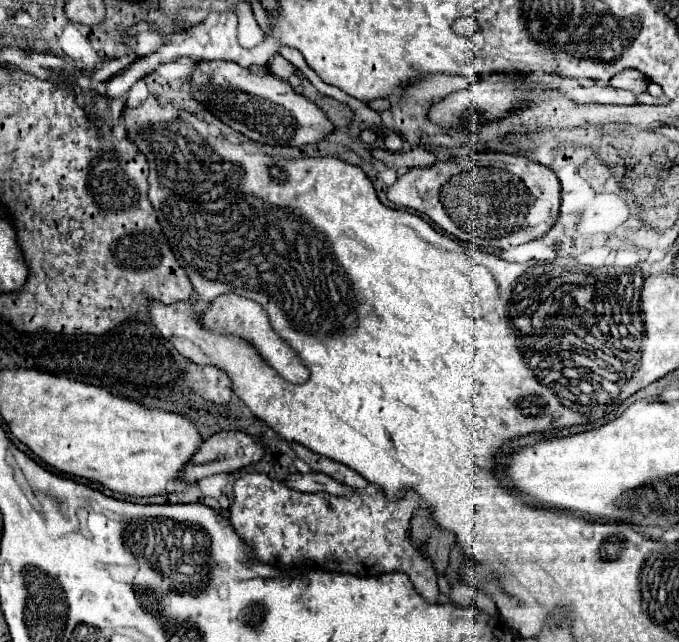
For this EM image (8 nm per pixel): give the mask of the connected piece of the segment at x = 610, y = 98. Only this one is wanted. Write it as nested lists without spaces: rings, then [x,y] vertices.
[[[592,86],[592,88],[578,88],[568,92],[568,96],[580,104],[596,102],[596,104],[638,104],[638,98],[630,90],[618,90],[614,86]]]

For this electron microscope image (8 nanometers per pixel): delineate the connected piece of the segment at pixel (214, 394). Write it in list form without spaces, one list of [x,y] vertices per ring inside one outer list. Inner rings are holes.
[[[190,364],[186,372],[186,382],[192,390],[216,404],[226,404],[232,396],[232,380],[228,378],[228,374],[210,364]]]

